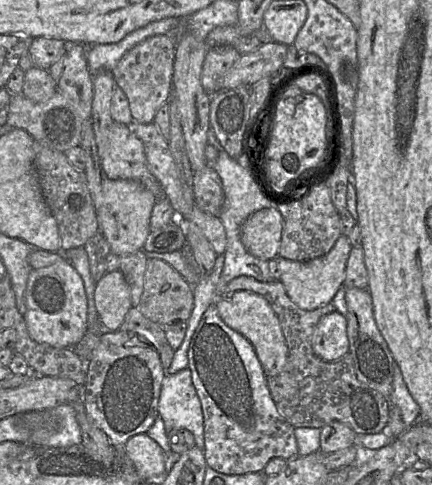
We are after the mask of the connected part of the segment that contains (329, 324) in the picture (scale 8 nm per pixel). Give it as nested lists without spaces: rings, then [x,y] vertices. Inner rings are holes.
[[[337,311],[324,315],[313,330],[311,345],[313,352],[326,361],[337,361],[349,353],[346,317]]]

